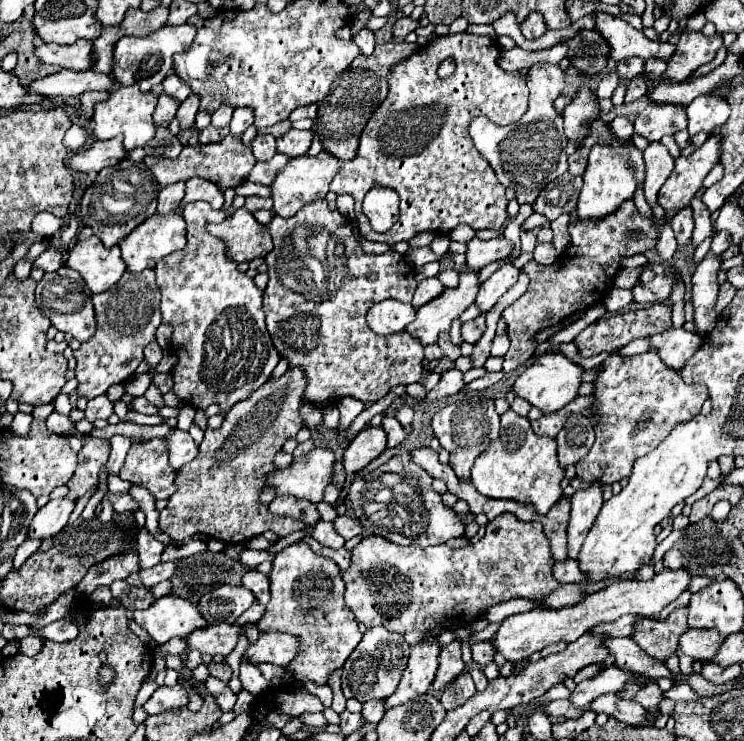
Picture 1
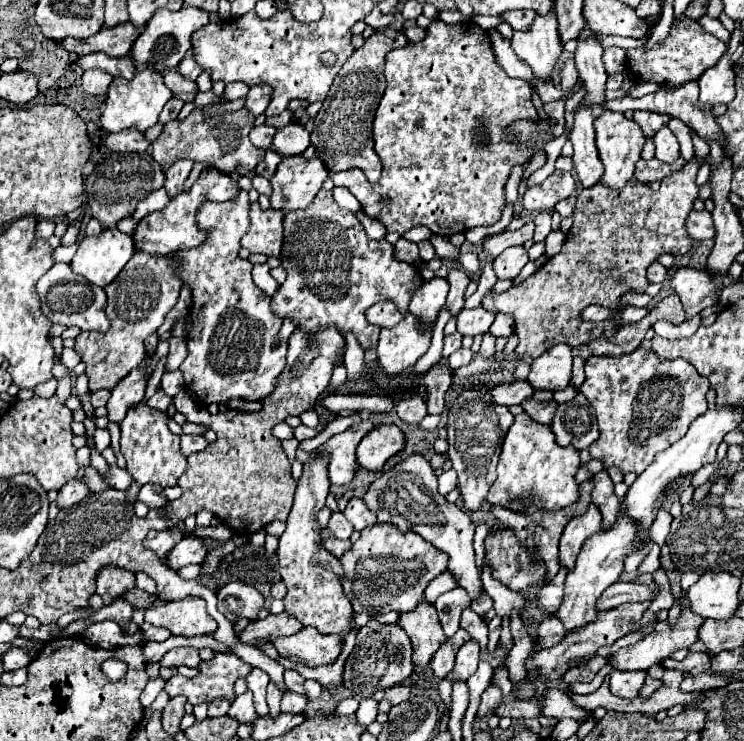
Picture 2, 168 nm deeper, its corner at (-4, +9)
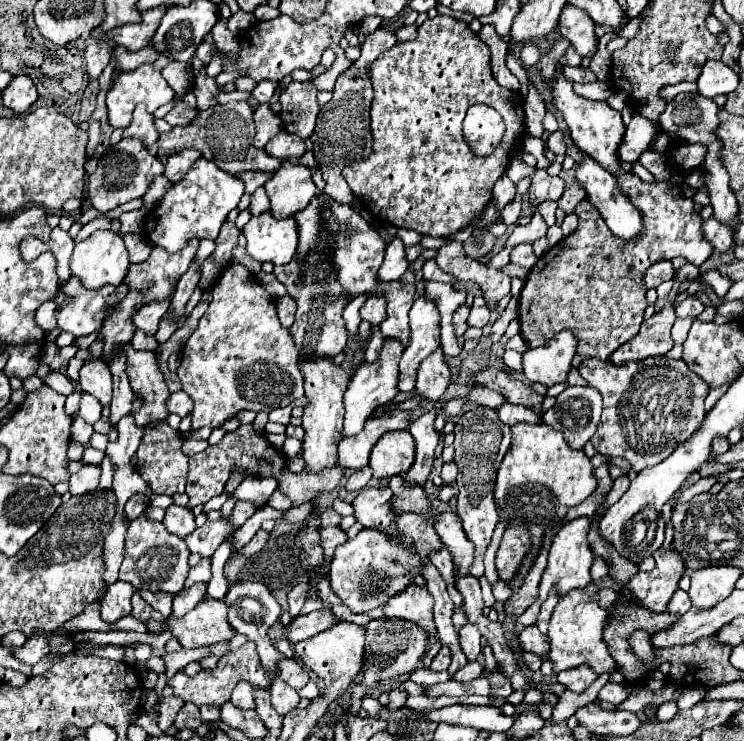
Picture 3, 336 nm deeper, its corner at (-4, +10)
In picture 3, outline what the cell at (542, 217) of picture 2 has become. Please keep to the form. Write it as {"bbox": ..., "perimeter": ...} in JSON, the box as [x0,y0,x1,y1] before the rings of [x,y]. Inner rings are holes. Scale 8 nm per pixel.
{"bbox":[538,202,556,226],"perimeter":[[[542,202],[540,206],[538,206],[538,212],[542,214],[542,218],[544,218],[544,222],[548,224],[548,226],[554,226],[554,212],[556,212],[556,202]]]}

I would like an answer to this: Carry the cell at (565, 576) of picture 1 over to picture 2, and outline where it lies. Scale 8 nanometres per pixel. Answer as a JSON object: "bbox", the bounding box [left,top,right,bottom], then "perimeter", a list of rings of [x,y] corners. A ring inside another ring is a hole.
{"bbox":[536,567,566,613],"perimeter":[[[562,567],[558,571],[558,575],[546,585],[540,589],[538,597],[536,597],[536,605],[540,611],[544,613],[556,613],[556,609],[560,607],[560,601],[562,601],[562,593],[564,593],[564,579],[566,579],[566,569]]]}

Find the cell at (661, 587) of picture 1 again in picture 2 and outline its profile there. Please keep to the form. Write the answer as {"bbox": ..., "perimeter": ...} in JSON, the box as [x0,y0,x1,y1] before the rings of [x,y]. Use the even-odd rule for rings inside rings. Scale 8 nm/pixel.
{"bbox":[598,581,658,611],"perimeter":[[[618,581],[614,585],[610,585],[602,597],[598,599],[598,611],[606,611],[606,609],[614,609],[622,603],[630,603],[630,601],[646,601],[646,599],[654,599],[658,595],[658,589],[656,587],[654,591],[644,587],[644,585],[638,585],[638,583],[624,583],[624,581]]]}

